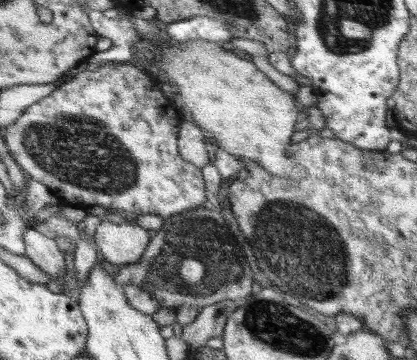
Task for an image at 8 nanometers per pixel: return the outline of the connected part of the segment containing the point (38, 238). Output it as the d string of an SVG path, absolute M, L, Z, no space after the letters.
M34 227L24 231L25 256L34 261L51 278L60 283L66 272L64 254L58 249L56 241L38 232Z

